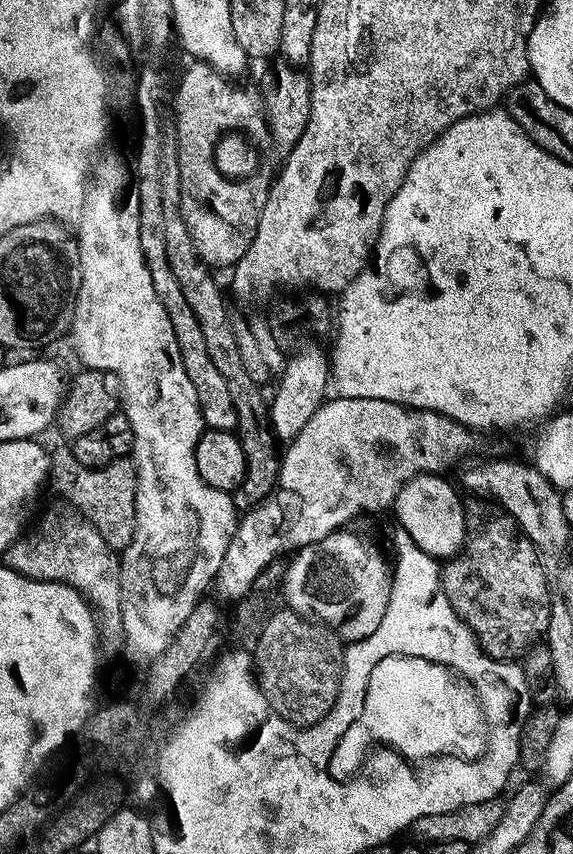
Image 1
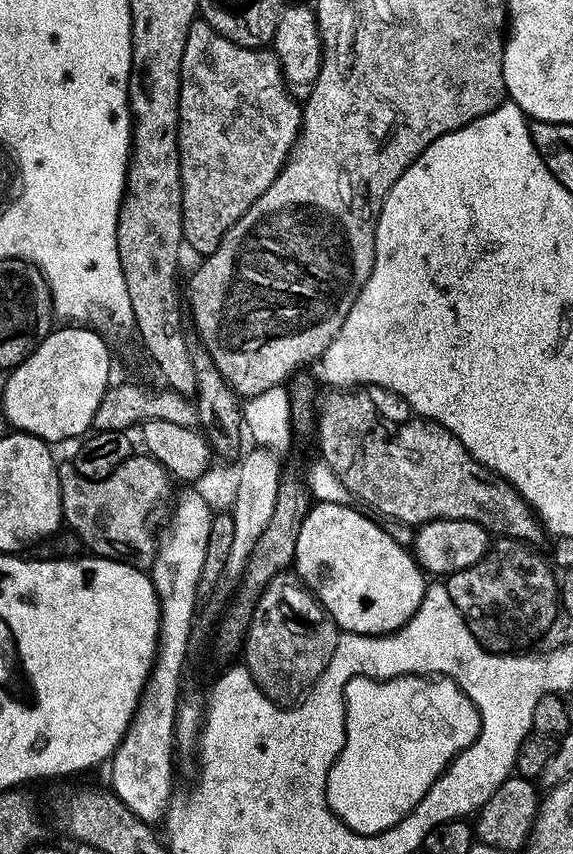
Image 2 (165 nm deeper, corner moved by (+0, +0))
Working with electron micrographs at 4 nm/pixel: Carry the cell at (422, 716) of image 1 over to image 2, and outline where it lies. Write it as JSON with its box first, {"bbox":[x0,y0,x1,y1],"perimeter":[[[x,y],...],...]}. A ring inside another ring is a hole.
{"bbox":[330,676,480,836],"perimeter":[[[395,676],[394,680],[396,684],[392,684],[392,692],[384,692],[384,708],[380,708],[380,712],[376,712],[376,696],[372,696],[372,688],[368,688],[368,704],[360,704],[356,696],[344,696],[344,745],[330,773],[330,803],[334,815],[359,836],[373,836],[379,832],[385,832],[408,817],[416,809],[418,802],[422,802],[426,790],[430,790],[430,786],[434,786],[436,779],[447,770],[448,763],[462,750],[470,747],[480,733],[478,710],[462,689],[456,692],[456,696],[452,696],[452,688],[420,688],[420,692],[404,692],[400,684],[408,684],[408,676]]]}

